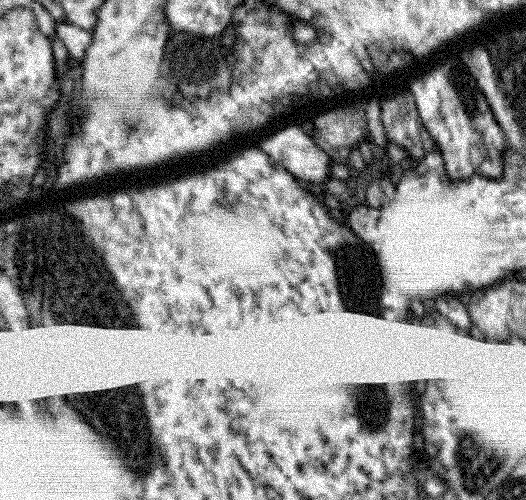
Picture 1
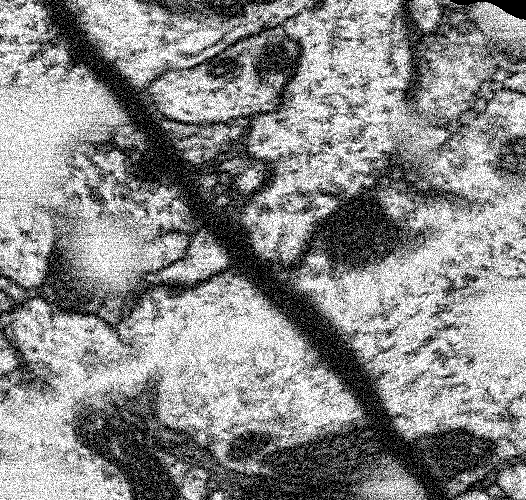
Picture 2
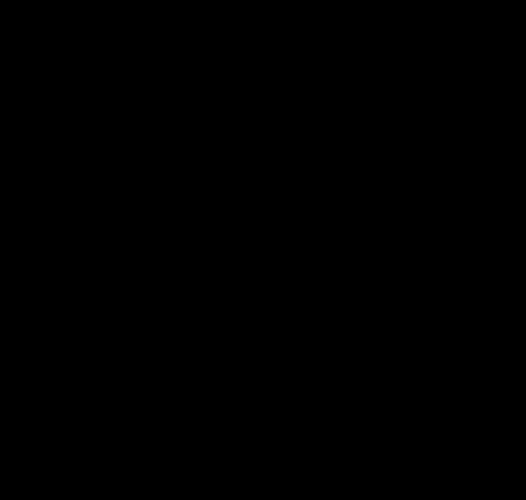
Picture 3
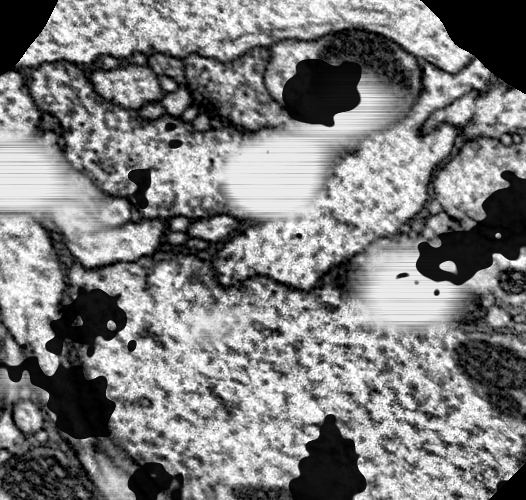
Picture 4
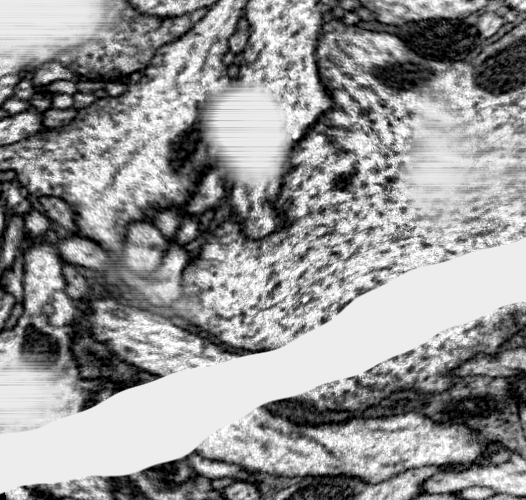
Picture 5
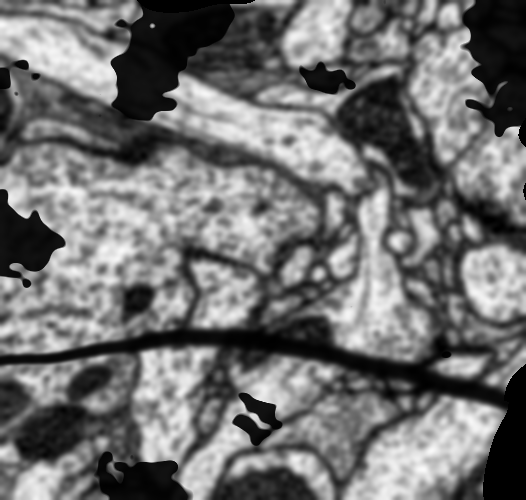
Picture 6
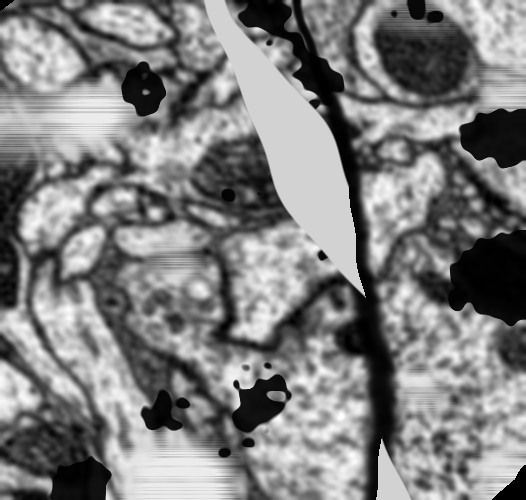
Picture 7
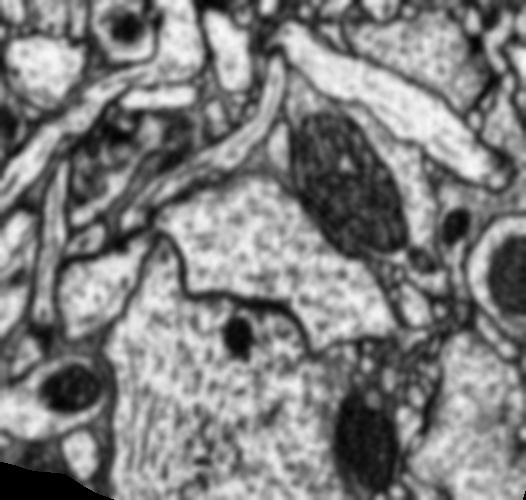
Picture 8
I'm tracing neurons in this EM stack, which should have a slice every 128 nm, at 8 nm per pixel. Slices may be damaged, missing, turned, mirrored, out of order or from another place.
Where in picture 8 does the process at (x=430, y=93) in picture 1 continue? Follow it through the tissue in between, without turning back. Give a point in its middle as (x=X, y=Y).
(x=517, y=266)

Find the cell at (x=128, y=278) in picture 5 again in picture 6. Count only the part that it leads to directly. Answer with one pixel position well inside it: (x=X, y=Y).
(x=335, y=205)

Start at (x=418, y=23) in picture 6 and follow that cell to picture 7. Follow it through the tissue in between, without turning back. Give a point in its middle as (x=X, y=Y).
(x=10, y=171)

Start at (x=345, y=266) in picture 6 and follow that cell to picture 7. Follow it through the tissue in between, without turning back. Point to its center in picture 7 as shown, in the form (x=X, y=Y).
(x=111, y=200)

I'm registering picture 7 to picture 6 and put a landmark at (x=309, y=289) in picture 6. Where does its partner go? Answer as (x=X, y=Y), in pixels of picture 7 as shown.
(x=194, y=212)

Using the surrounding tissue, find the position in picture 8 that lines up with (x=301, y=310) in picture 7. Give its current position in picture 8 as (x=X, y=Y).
(x=233, y=271)

